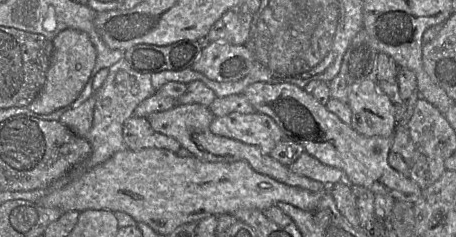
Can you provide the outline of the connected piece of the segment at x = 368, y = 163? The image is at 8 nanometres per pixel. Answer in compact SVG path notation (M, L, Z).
M256 82L242 93L259 113L271 117L284 134L284 139L301 144L305 151L322 164L340 169L350 185L367 188L374 194L393 197L396 201L414 204L422 189L410 178L404 177L388 163L393 136L367 137L341 121L326 109L312 93L292 83L270 84Z

